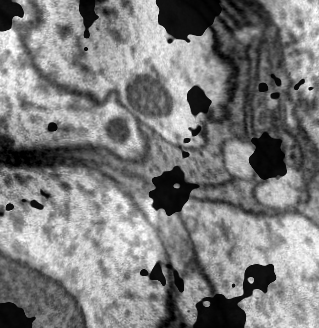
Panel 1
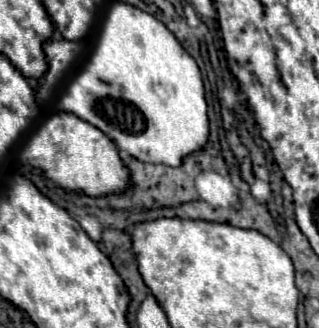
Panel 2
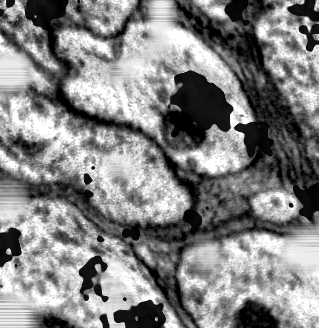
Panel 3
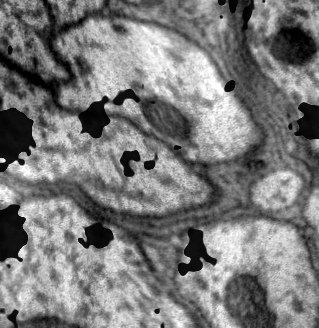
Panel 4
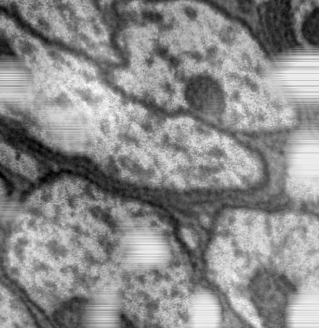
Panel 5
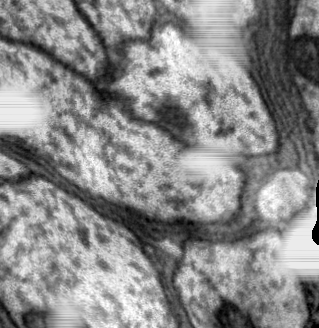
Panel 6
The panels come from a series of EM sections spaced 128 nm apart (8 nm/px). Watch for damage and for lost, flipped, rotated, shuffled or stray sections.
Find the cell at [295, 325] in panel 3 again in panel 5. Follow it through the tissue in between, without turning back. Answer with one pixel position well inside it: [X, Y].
[283, 276]

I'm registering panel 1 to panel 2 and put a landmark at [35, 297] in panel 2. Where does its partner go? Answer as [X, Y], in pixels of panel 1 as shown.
[86, 278]

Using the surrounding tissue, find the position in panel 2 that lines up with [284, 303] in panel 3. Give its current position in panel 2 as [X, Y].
[247, 310]

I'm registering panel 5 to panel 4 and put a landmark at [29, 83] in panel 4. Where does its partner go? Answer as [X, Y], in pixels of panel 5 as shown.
[52, 47]

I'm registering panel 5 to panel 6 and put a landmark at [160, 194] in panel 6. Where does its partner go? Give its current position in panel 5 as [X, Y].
[205, 179]

